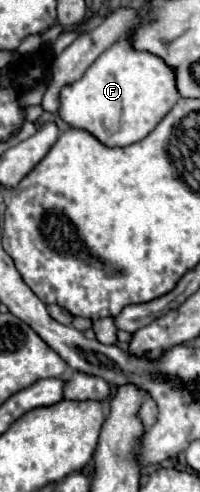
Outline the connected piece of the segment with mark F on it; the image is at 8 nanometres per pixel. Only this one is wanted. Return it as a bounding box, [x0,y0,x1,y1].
[59,38,179,146]

